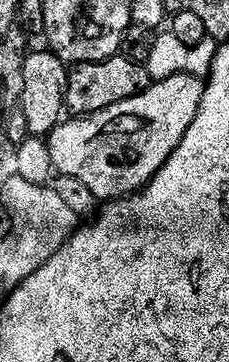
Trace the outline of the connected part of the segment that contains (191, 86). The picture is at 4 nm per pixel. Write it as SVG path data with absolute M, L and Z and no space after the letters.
M177 75L151 82L150 88L95 115L70 117L48 136L58 175L76 177L100 201L125 199L147 187L150 178L172 157L188 125L196 121L206 83L196 75Z

